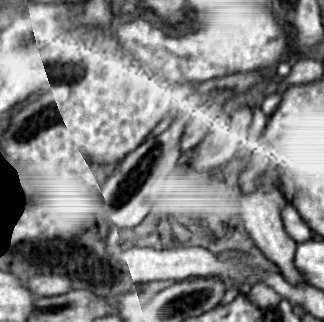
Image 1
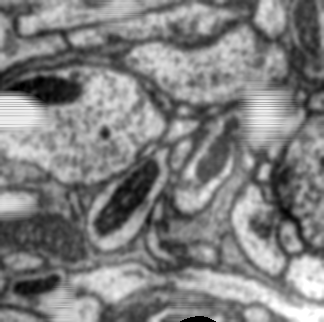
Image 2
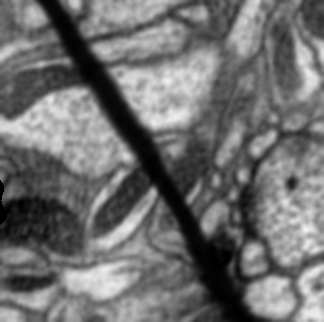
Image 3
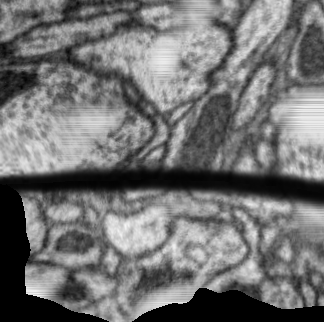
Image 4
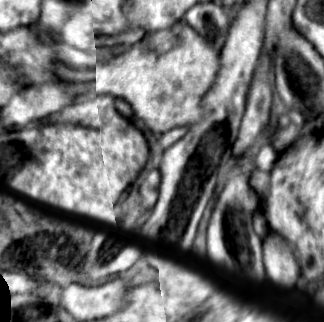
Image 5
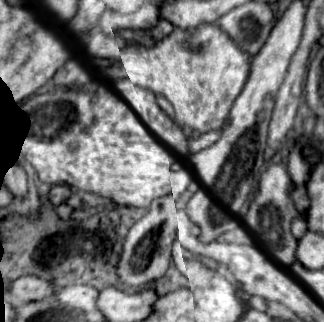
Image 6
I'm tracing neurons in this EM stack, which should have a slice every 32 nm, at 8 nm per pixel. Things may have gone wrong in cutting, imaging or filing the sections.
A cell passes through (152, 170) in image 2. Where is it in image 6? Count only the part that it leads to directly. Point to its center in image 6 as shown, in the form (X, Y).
(148, 250)

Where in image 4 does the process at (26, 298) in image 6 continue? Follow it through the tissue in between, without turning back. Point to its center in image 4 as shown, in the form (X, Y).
(54, 214)

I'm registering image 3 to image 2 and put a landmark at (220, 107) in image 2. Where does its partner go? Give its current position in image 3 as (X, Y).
(182, 132)

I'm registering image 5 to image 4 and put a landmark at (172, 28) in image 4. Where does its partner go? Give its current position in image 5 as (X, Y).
(172, 50)

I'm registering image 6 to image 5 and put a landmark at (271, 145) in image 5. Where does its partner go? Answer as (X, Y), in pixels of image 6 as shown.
(298, 154)

